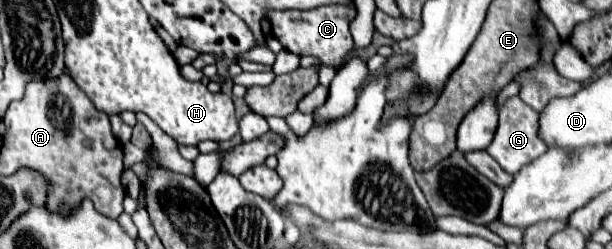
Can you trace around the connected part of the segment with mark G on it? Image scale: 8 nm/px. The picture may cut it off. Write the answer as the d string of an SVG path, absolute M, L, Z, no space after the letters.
M519 96L509 98L503 108L501 108L501 116L499 116L499 126L495 132L493 142L489 144L487 152L501 164L501 168L509 174L517 174L525 164L529 164L531 160L535 160L537 156L547 152L547 144L541 140L539 136L539 112L535 112L533 108L529 108L527 104L521 102Z

